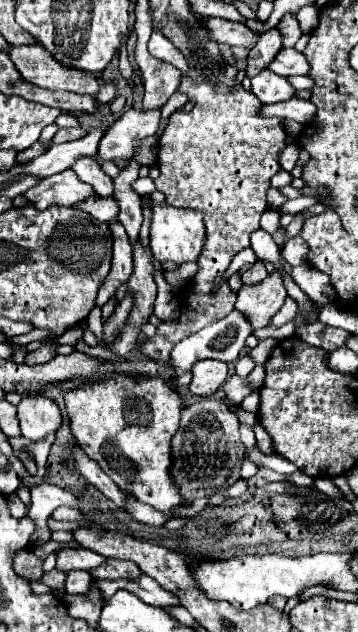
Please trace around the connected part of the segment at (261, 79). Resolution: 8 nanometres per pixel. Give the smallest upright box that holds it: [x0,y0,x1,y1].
[251,70,295,104]

